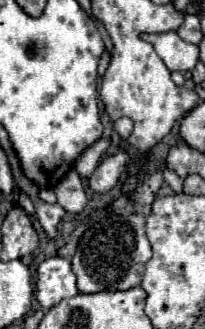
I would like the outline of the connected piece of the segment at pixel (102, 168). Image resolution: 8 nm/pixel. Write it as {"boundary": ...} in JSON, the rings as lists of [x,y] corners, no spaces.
{"boundary":[[[124,152],[108,156],[106,160],[100,162],[100,166],[88,178],[88,188],[92,192],[98,192],[98,194],[112,190],[116,186],[116,182],[118,182],[118,176],[124,170],[124,166],[126,166],[126,154]]]}

